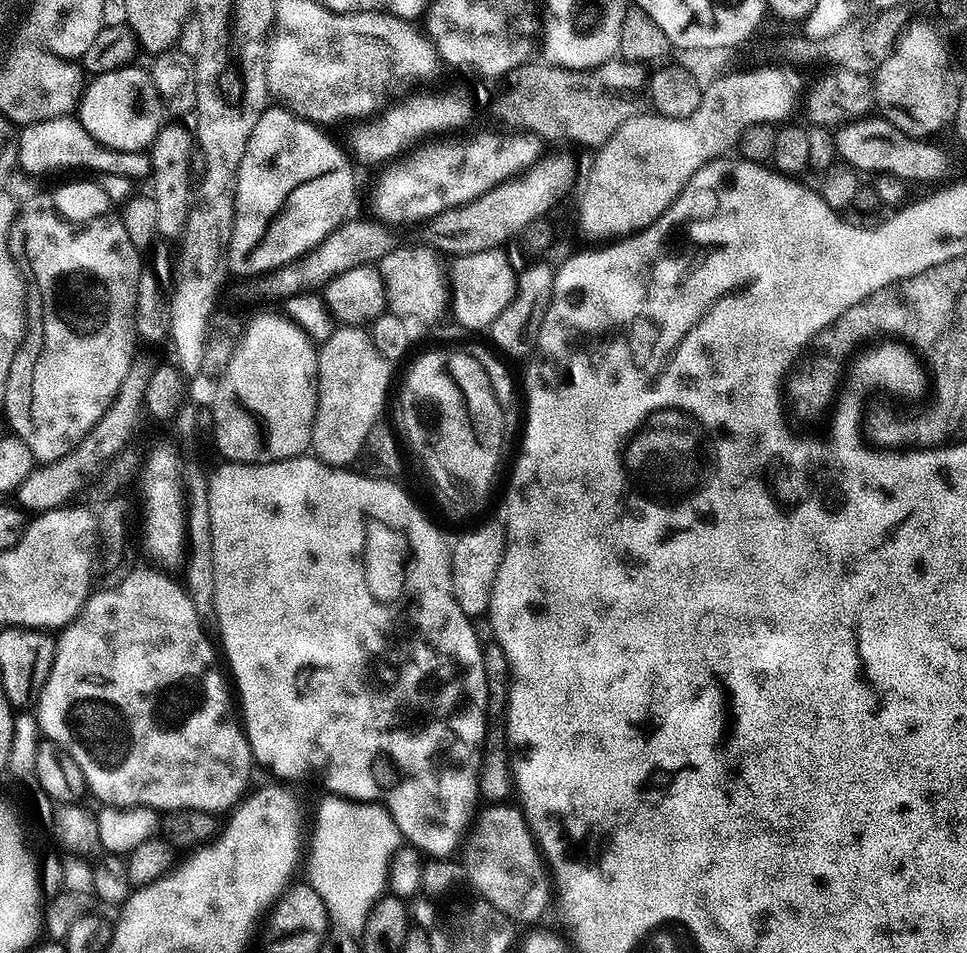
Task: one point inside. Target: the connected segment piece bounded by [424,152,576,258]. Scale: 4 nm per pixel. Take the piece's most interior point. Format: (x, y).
(488, 221)

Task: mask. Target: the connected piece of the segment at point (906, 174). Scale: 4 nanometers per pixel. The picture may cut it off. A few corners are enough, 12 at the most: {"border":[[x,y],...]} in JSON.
{"border":[[879,114],[835,129],[861,174],[936,180],[944,156]]}

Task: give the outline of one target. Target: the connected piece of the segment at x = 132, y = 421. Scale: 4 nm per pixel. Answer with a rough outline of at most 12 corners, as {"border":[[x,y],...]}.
{"border":[[138,352],[106,414],[73,452],[16,491],[34,514],[63,507],[114,460],[156,367]]}

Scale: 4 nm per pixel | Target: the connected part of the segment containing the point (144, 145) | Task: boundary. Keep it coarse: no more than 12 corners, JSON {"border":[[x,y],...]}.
{"border":[[101,72],[80,122],[108,148],[151,149],[166,123],[151,75]]}

